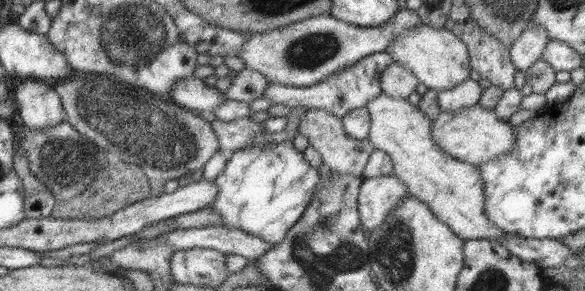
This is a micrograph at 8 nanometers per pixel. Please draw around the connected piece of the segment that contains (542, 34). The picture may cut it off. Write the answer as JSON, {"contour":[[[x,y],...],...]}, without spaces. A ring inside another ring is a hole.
{"contour":[[[532,26],[521,31],[508,49],[509,59],[516,71],[525,72],[532,63],[539,60],[547,40],[547,32],[541,26]]]}

